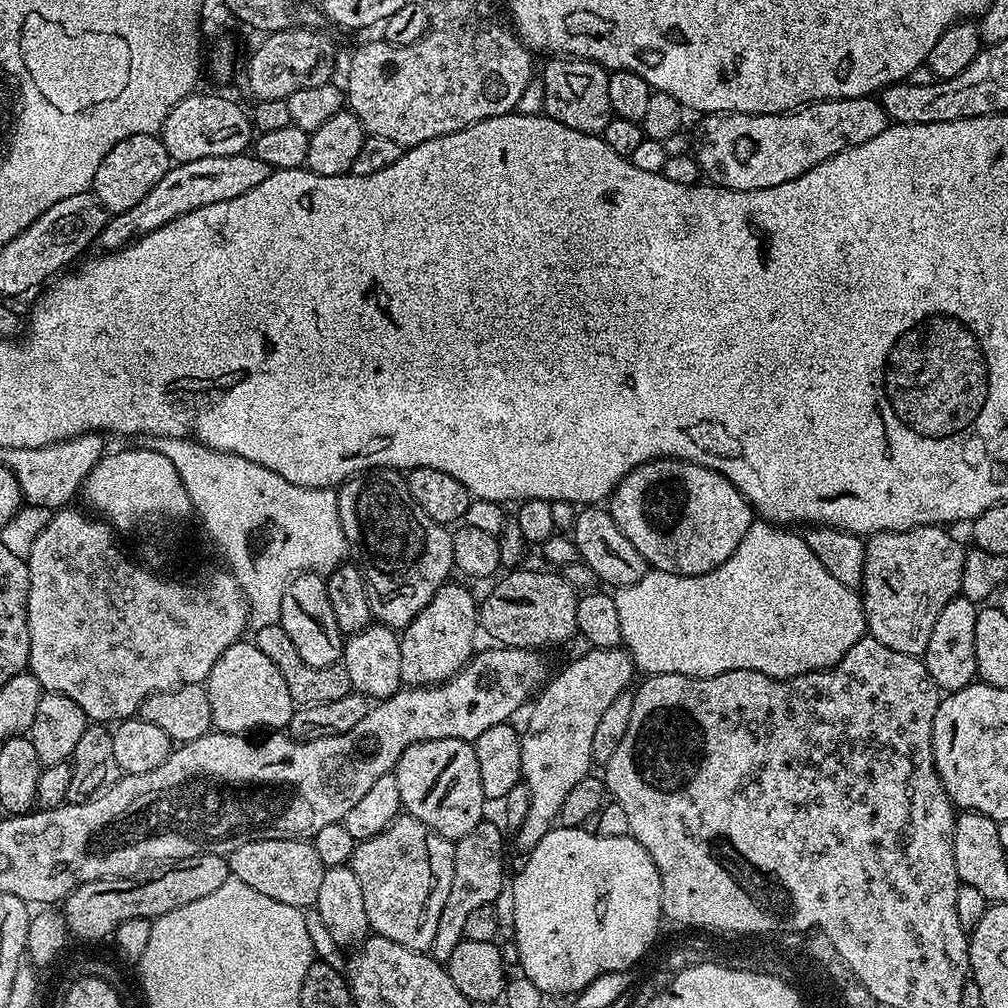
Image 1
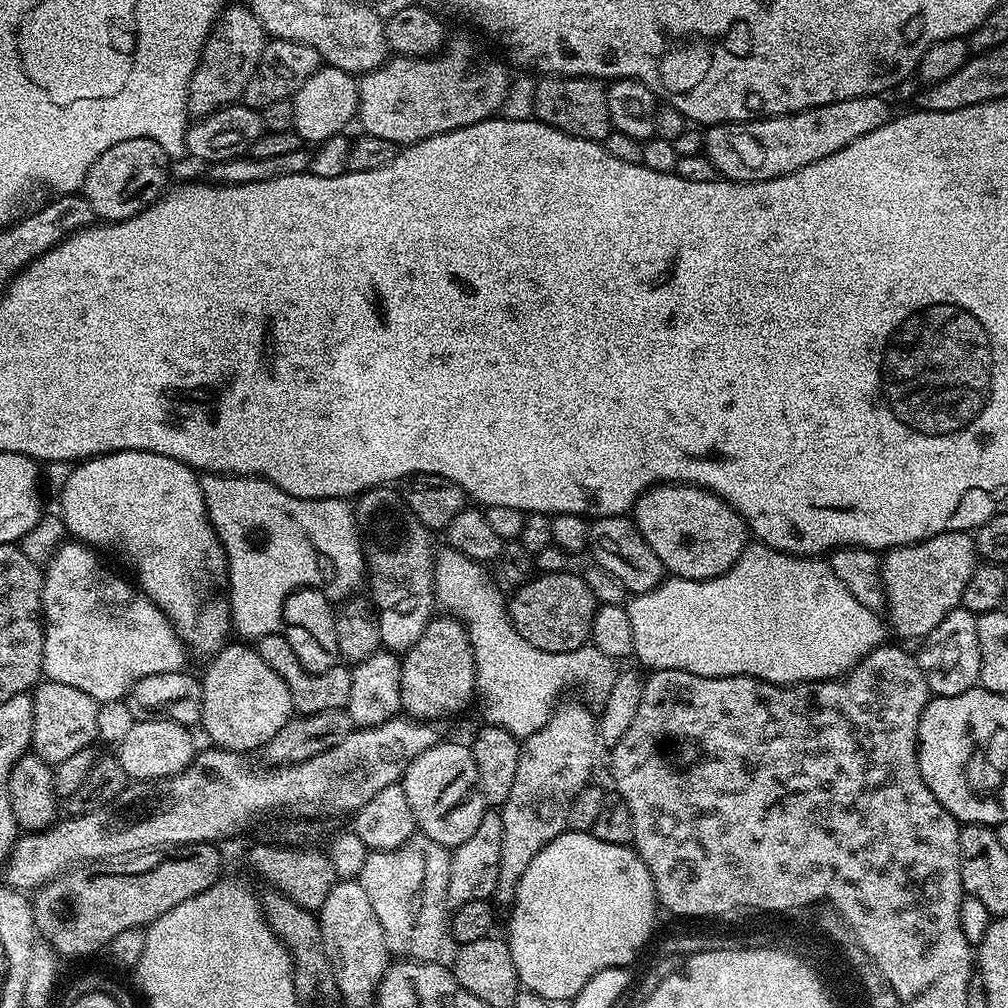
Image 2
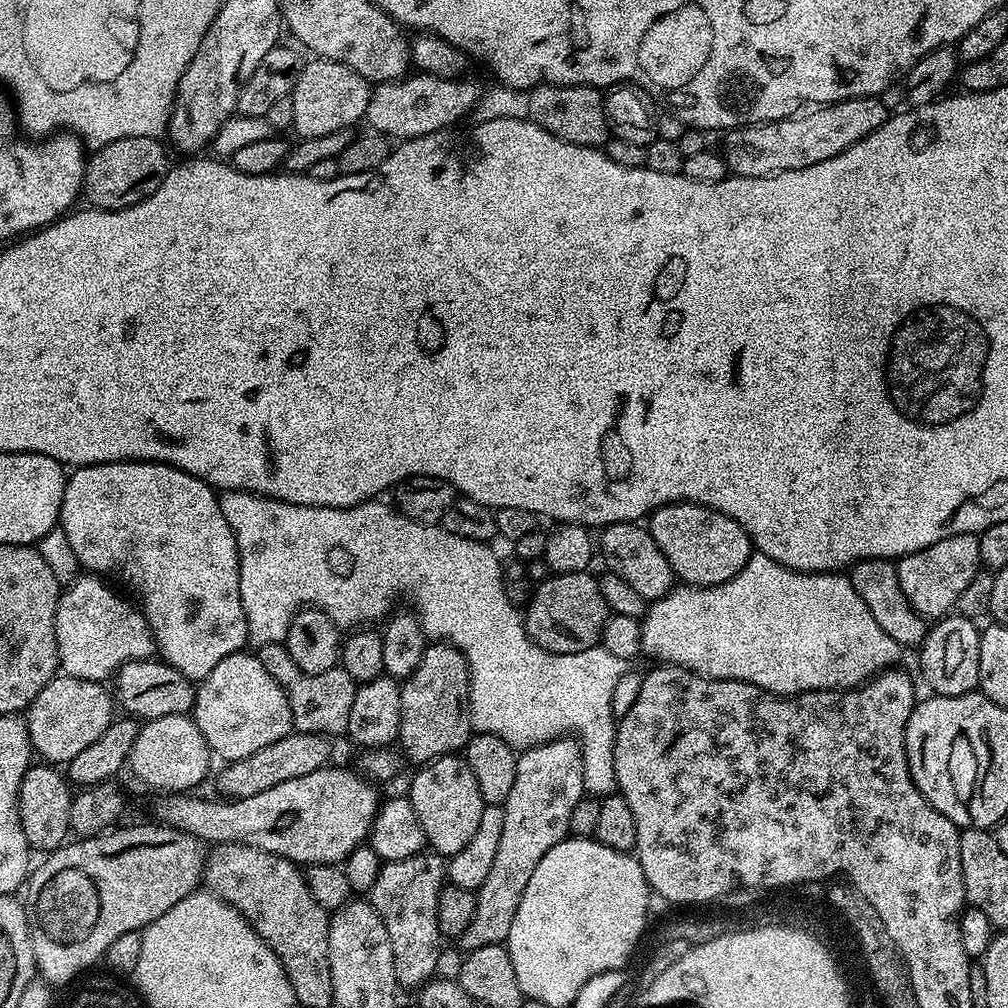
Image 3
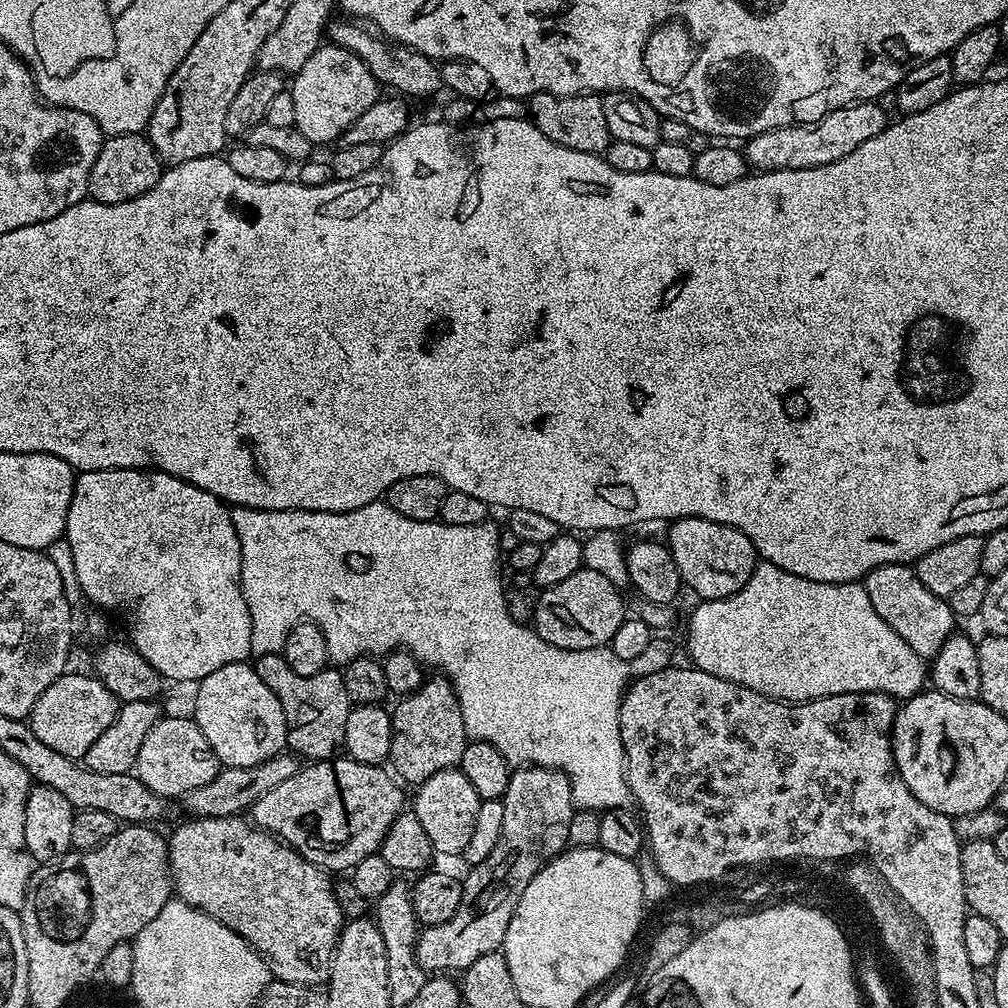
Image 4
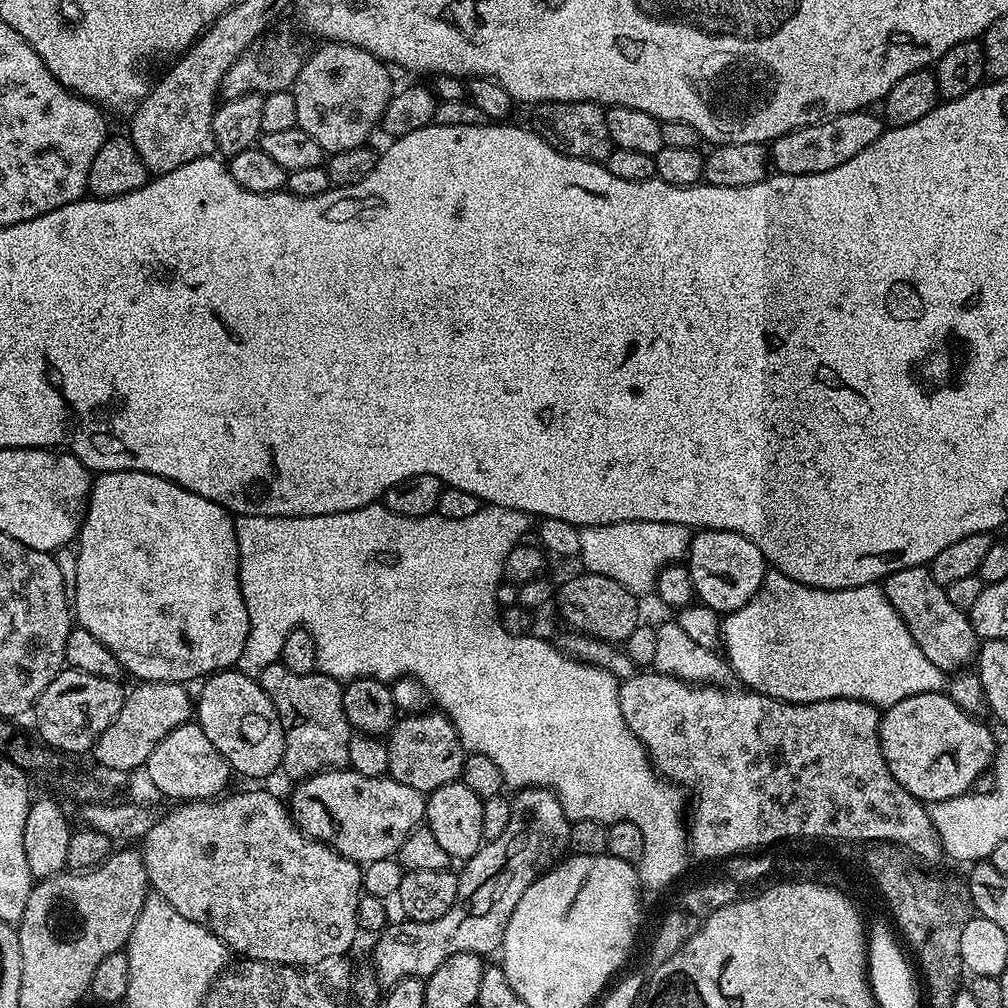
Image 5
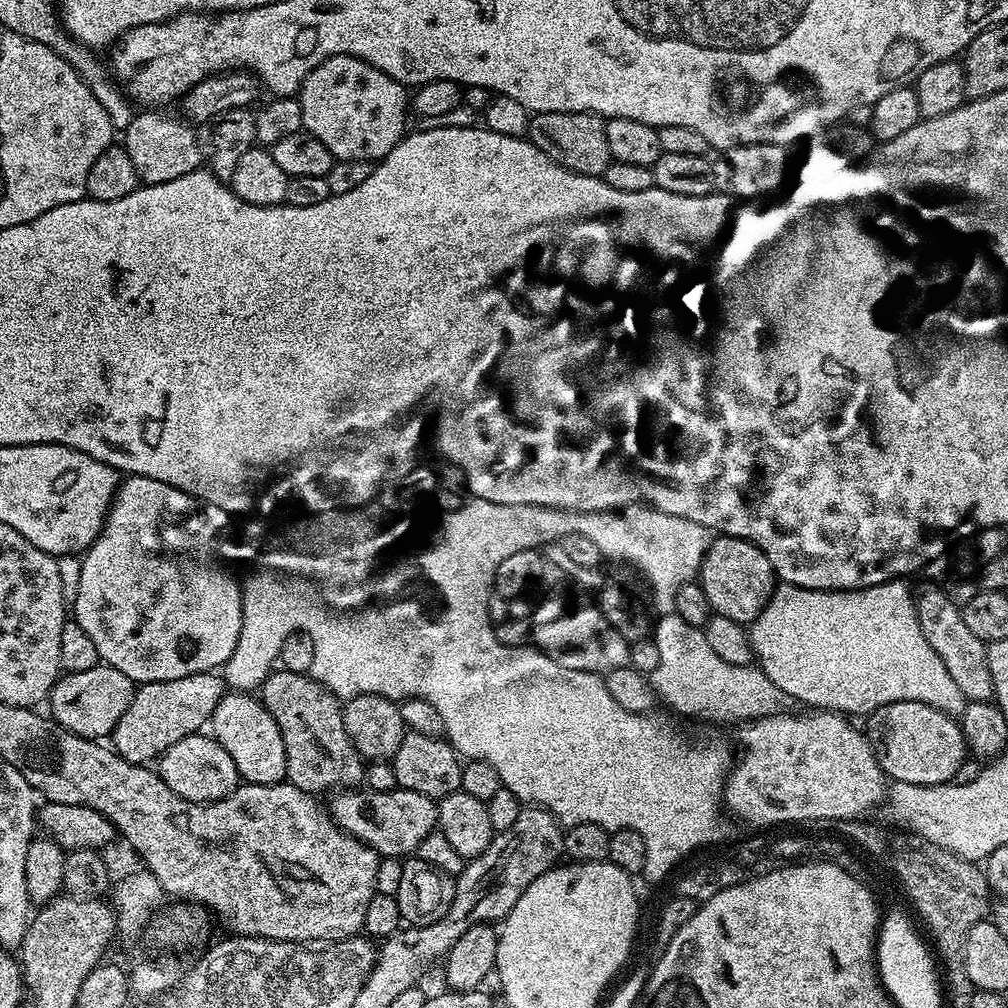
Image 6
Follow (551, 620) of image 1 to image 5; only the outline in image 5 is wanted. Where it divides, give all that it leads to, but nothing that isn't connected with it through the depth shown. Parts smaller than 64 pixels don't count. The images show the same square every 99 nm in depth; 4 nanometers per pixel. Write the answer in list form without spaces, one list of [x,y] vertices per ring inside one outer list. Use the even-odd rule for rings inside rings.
[[[591,571],[566,581],[561,588],[559,585],[556,592],[556,607],[573,631],[611,644],[622,644],[637,628],[640,623],[637,604],[640,604],[639,597],[618,585],[614,579]]]

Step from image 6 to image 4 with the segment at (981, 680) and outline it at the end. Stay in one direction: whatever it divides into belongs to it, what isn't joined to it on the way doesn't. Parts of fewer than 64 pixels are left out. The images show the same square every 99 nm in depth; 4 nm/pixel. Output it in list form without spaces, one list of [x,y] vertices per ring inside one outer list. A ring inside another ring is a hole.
[[[883,564],[873,568],[863,581],[866,595],[870,597],[875,612],[926,662],[942,650],[946,638],[950,638],[957,631],[958,618],[950,610],[947,599],[938,594],[930,594],[926,586],[918,578],[915,567],[906,564]]]

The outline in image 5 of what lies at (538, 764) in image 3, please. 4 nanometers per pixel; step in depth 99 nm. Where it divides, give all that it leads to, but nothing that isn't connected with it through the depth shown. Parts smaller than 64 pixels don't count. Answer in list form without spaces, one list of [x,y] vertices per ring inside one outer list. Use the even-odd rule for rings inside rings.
[[[521,788],[511,797],[510,822],[506,822],[506,830],[498,834],[498,838],[487,841],[463,865],[464,872],[459,873],[458,898],[454,898],[454,906],[442,914],[442,918],[434,918],[434,922],[414,922],[401,919],[401,924],[389,923],[383,932],[375,937],[376,949],[372,952],[372,964],[376,967],[374,976],[381,985],[391,986],[400,980],[409,978],[427,978],[454,954],[474,952],[485,954],[501,947],[504,942],[504,931],[510,922],[510,914],[514,914],[514,906],[518,906],[518,898],[539,876],[543,876],[568,852],[568,835],[570,821],[562,810],[558,798],[548,788]]]

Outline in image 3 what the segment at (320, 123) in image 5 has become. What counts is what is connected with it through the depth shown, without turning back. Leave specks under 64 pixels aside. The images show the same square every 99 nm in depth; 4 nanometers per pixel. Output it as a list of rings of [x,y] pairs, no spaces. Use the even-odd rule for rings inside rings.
[[[312,58],[301,67],[300,77],[290,94],[294,102],[292,128],[300,138],[322,138],[334,130],[352,128],[365,119],[372,88],[362,74],[342,66],[342,62]]]

